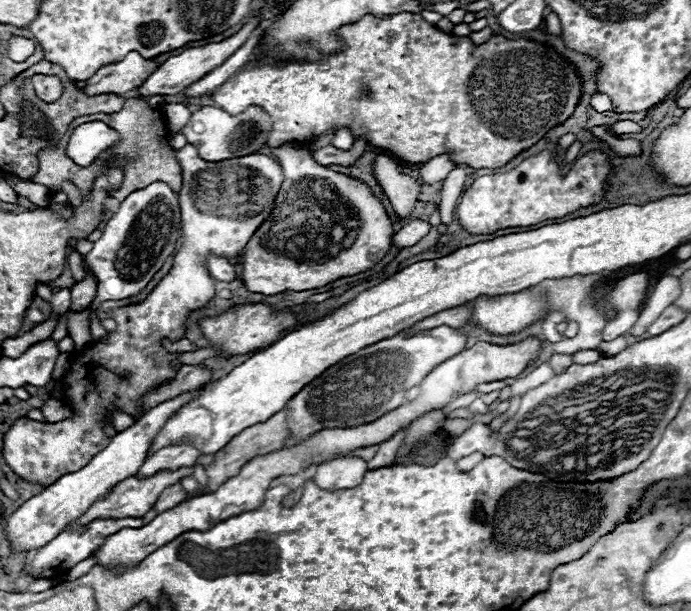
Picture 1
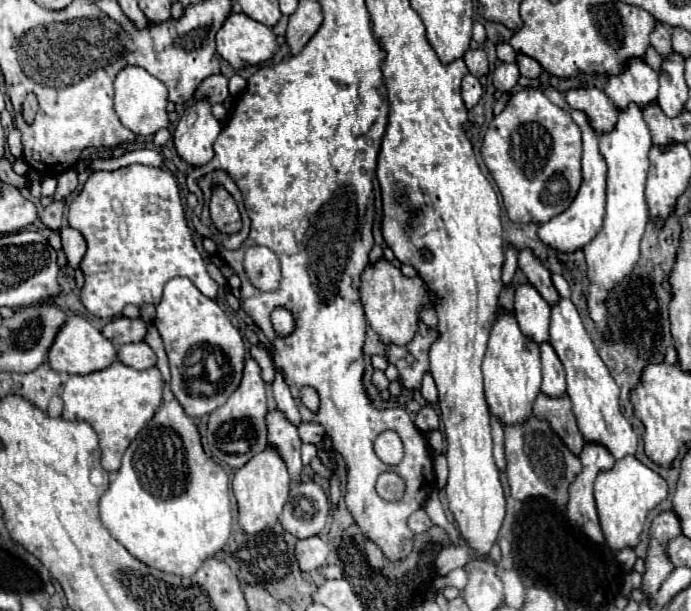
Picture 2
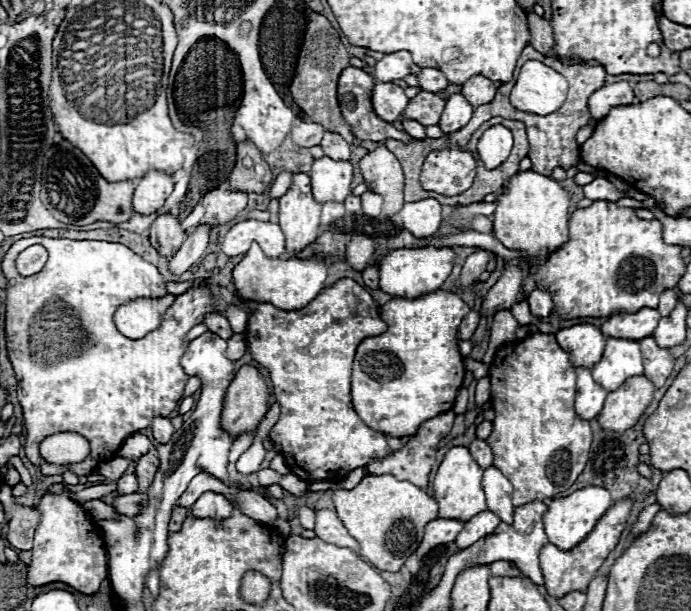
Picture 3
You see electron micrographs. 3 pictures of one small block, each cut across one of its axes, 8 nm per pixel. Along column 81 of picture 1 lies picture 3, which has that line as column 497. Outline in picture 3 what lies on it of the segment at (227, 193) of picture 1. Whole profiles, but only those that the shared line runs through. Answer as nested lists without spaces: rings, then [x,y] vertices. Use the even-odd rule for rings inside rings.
[[[534,332],[524,340],[516,340],[510,344],[500,346],[490,364],[492,382],[492,408],[496,412],[494,430],[486,438],[488,446],[494,454],[494,466],[502,470],[502,474],[512,482],[514,506],[524,506],[532,500],[552,498],[564,490],[568,490],[576,478],[582,474],[588,452],[592,444],[592,430],[590,424],[576,416],[574,412],[574,394],[576,394],[576,374],[570,364],[570,356],[558,346],[554,334]]]

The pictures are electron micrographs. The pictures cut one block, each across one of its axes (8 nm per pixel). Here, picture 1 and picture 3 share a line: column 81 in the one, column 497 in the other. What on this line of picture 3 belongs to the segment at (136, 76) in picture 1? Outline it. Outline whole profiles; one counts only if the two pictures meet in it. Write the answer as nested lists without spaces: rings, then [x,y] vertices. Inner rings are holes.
[[[472,76],[470,80],[466,80],[462,84],[462,96],[474,106],[482,106],[486,102],[492,102],[494,100],[494,94],[496,94],[496,88],[498,84],[484,78],[484,76]]]

